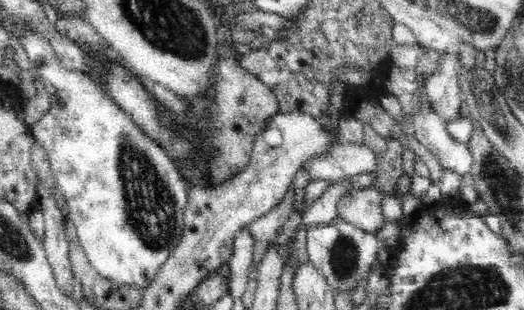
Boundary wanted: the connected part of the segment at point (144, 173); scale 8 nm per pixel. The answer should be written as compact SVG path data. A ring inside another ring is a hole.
M25 30L17 39L27 53L36 74L45 84L55 87L61 98L51 105L46 114L32 124L30 133L49 156L52 176L68 206L68 217L77 229L91 266L103 277L121 285L142 289L153 284L171 251L179 245L184 230L187 208L187 185L179 170L165 151L151 140L128 114L117 107L90 75L67 70L52 52L51 43L39 32Z

